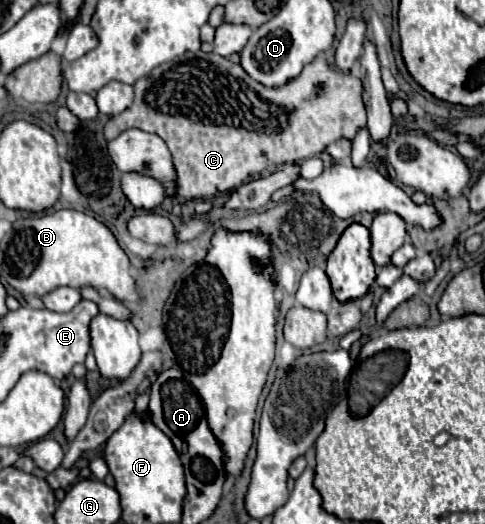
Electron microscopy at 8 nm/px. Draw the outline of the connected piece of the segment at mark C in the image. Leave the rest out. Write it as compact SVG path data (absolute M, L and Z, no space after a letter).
M185 54L157 66L149 76L135 82L135 100L119 116L111 116L105 124L105 138L117 138L129 128L139 128L157 134L169 148L175 168L177 200L211 198L215 194L231 192L247 182L253 174L267 172L283 162L299 162L321 154L329 144L345 138L353 140L357 128L367 120L361 100L361 80L353 74L339 74L327 66L323 54L307 64L301 74L283 86L269 88L255 82L241 64L233 64L217 54Z

